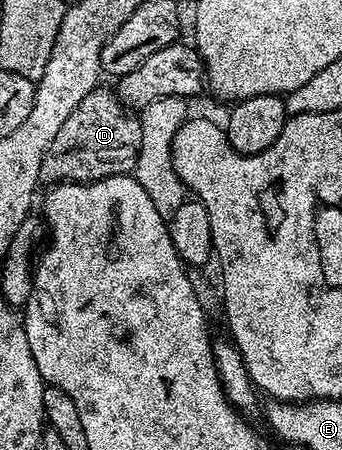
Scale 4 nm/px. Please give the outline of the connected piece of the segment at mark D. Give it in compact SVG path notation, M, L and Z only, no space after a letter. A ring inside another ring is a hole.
M98 86L77 104L73 116L61 124L61 132L53 136L53 144L41 160L40 179L47 184L64 180L96 182L109 176L131 174L141 152L141 124L119 100L118 93Z

